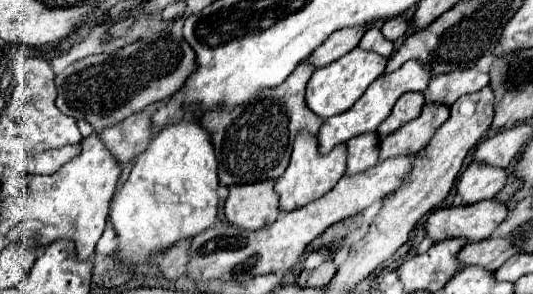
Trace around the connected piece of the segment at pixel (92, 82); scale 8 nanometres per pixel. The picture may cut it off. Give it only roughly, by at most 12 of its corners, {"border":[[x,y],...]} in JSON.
{"border":[[153,33],[55,77],[57,107],[107,125],[169,99],[195,71]]}

